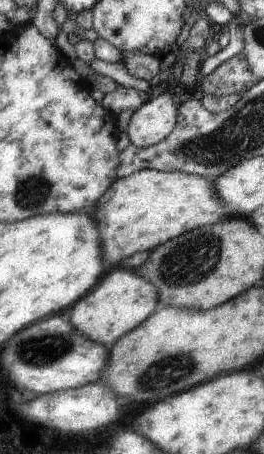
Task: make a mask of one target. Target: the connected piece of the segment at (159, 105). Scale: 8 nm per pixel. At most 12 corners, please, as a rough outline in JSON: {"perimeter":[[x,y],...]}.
{"perimeter":[[168,92],[134,112],[127,134],[135,146],[167,138],[179,105]]}

